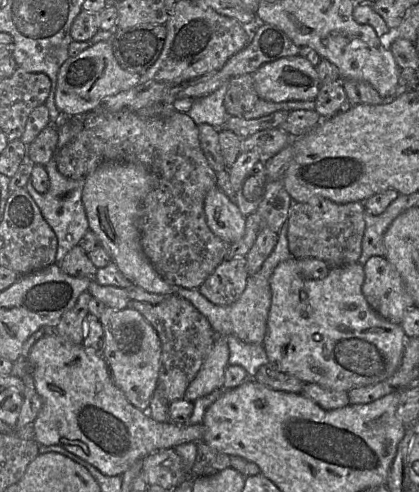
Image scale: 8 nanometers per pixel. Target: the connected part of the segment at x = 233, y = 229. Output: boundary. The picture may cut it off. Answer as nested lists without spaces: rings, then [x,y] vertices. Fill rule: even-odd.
[[[218,187],[208,191],[204,211],[209,228],[223,241],[233,244],[244,236],[246,217]]]

